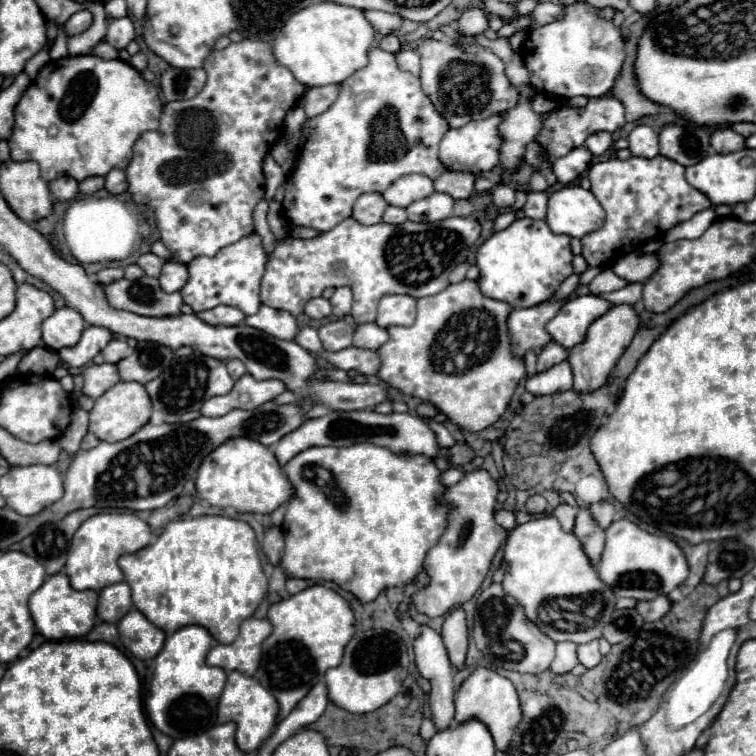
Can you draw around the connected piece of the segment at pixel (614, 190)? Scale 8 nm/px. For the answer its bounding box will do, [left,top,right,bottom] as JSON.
[581,156,711,266]

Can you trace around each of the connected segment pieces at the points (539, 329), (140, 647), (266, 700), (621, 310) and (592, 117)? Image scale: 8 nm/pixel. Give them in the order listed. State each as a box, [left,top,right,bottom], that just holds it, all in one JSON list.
[[507,298,565,358],[117,610,165,660],[217,672,277,752],[569,306,639,394],[535,96,625,164]]

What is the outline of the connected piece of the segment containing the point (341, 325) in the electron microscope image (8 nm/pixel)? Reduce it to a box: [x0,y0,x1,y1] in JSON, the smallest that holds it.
[319,320,355,352]

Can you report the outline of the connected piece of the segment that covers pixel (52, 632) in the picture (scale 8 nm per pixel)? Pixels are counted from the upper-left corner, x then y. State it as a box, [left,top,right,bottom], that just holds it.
[29,572,97,640]

